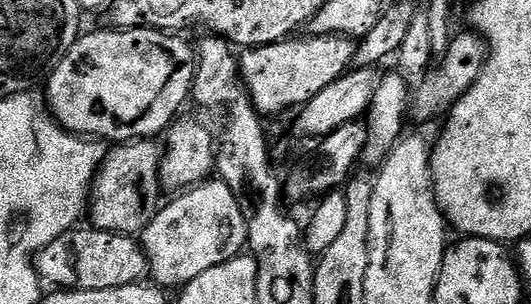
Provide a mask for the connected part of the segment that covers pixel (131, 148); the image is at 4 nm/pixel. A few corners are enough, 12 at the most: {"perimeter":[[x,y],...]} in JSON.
{"perimeter":[[114,145],[97,170],[92,229],[140,235],[162,205],[160,145]]}

